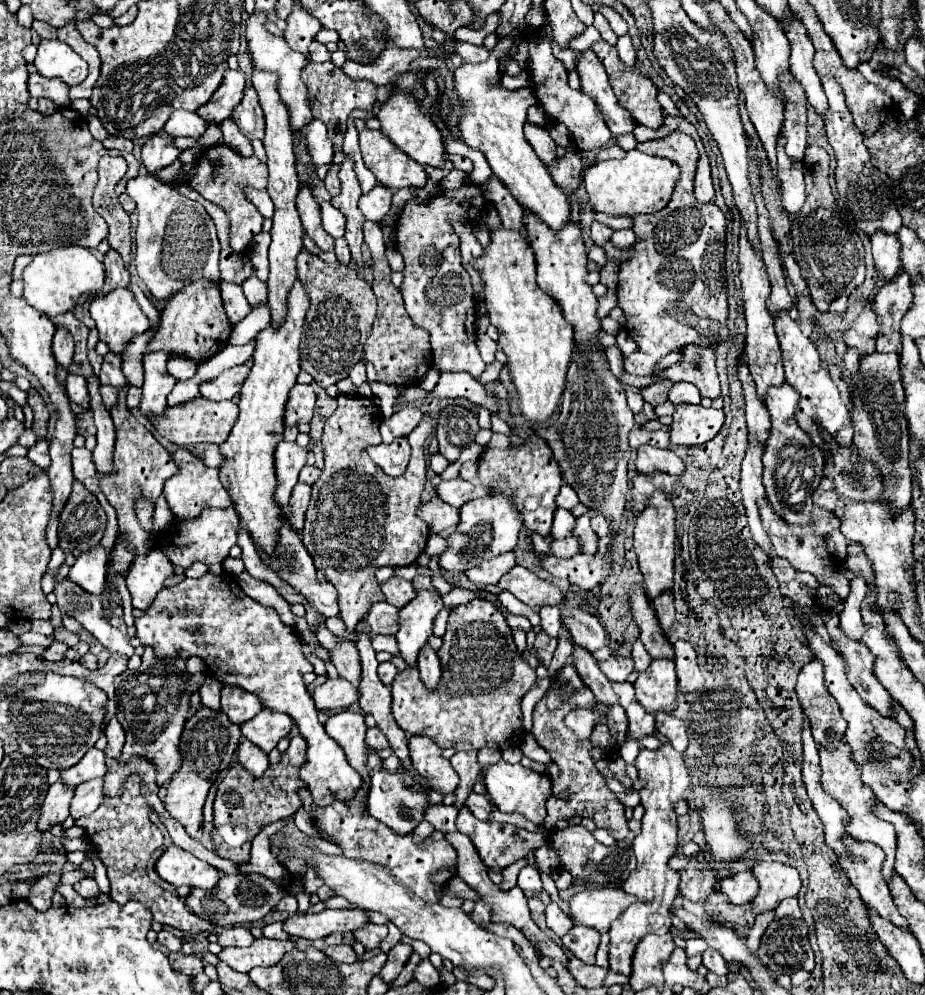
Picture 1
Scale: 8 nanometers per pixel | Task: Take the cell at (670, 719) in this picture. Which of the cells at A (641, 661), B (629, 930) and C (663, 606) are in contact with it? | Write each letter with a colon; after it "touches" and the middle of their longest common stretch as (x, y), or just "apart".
A: apart
B: touches (674, 747)
C: apart

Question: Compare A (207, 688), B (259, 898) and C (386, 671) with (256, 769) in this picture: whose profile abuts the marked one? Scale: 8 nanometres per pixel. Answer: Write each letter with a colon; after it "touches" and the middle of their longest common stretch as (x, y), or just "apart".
A: apart
B: apart
C: apart

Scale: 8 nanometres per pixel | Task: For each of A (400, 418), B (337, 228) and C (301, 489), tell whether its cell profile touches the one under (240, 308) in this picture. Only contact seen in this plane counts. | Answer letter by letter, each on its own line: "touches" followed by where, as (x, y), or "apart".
A: apart
B: apart
C: apart

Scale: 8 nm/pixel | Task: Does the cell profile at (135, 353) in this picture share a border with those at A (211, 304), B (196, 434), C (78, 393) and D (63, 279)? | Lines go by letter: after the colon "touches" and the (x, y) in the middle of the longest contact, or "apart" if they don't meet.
A: touches (148, 342)
B: apart
C: apart
D: apart

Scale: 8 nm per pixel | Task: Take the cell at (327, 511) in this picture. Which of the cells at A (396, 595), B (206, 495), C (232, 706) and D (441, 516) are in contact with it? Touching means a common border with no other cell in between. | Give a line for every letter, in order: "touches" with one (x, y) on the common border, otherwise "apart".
A: touches (382, 592)
B: apart
C: apart
D: touches (423, 519)

